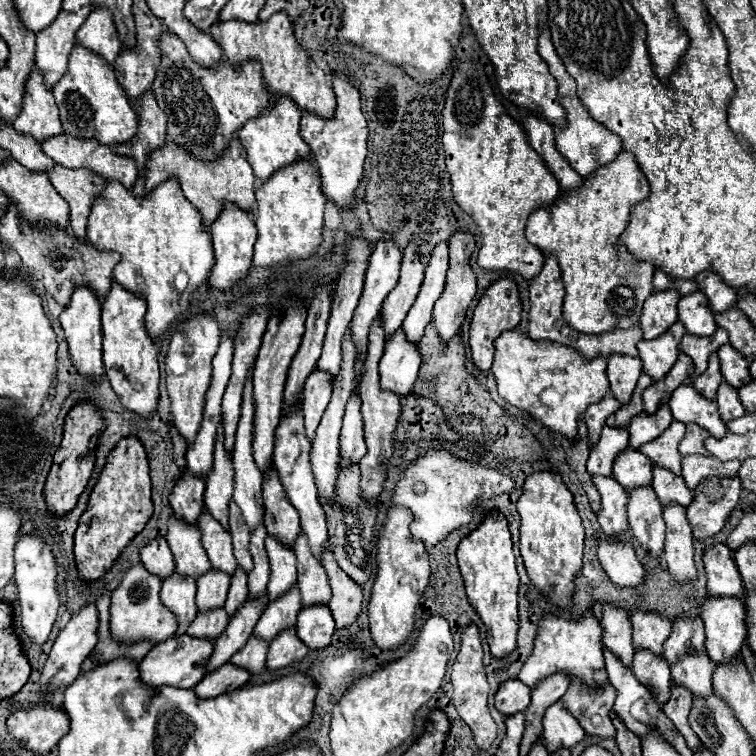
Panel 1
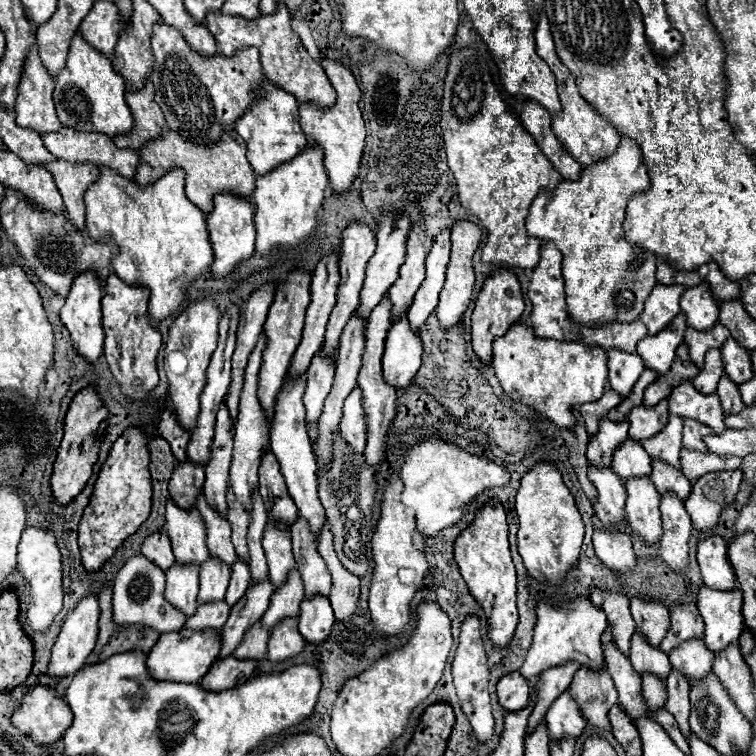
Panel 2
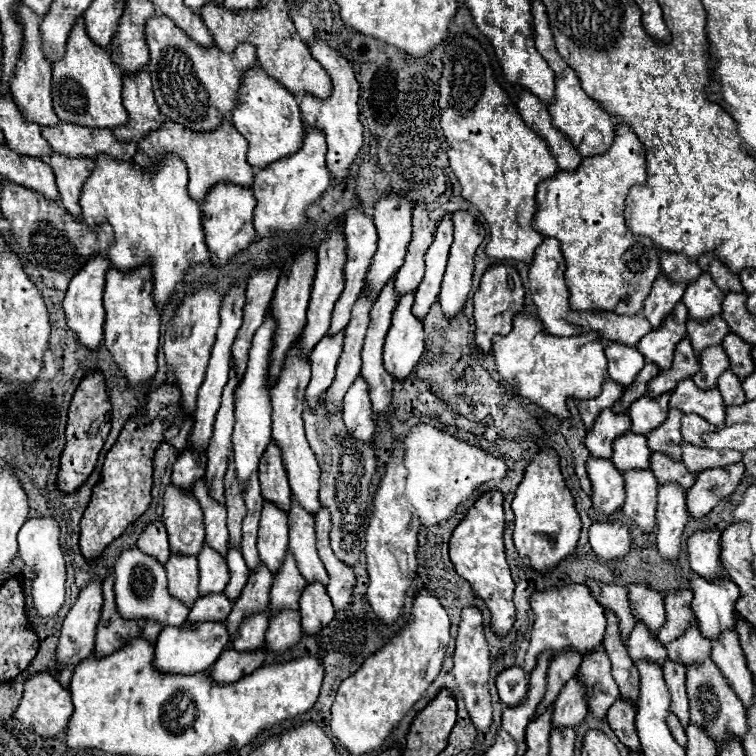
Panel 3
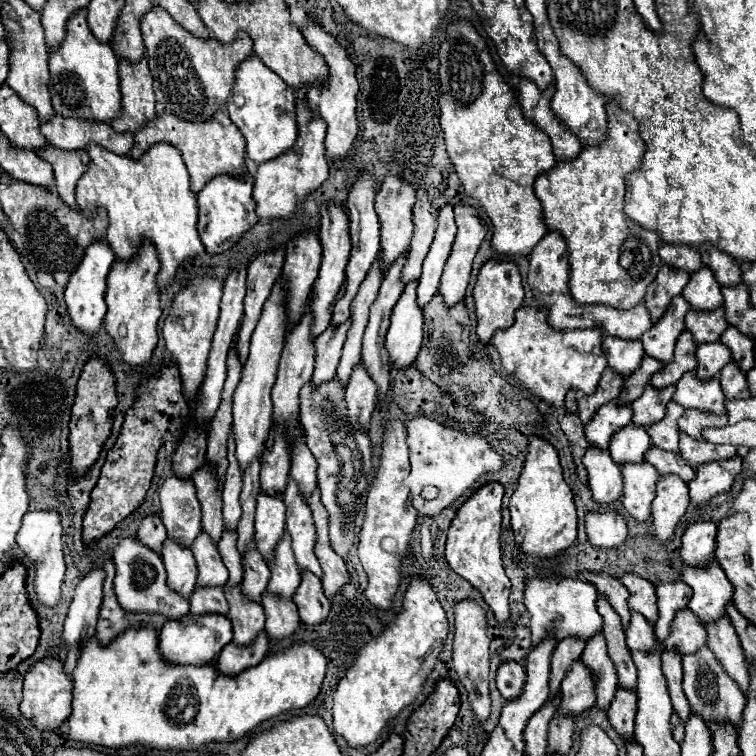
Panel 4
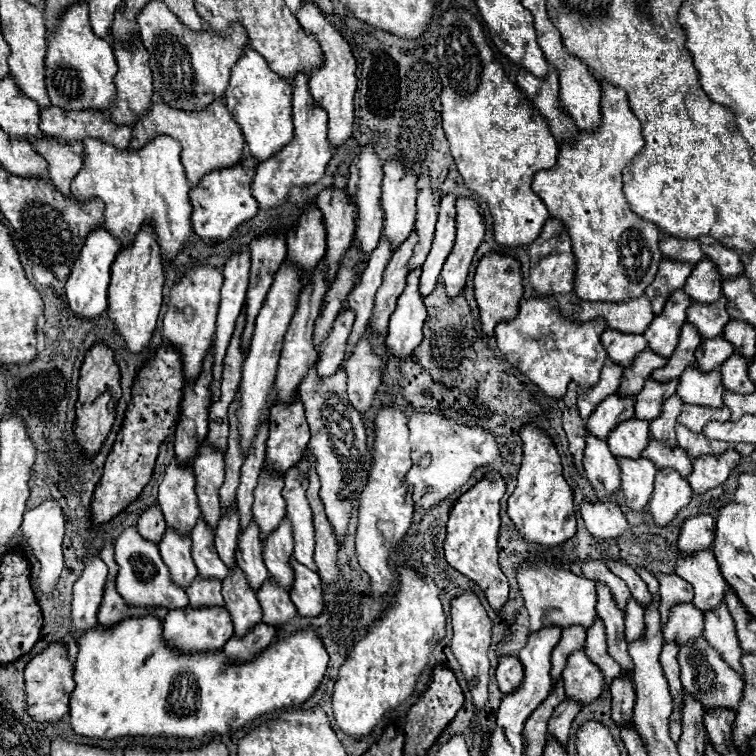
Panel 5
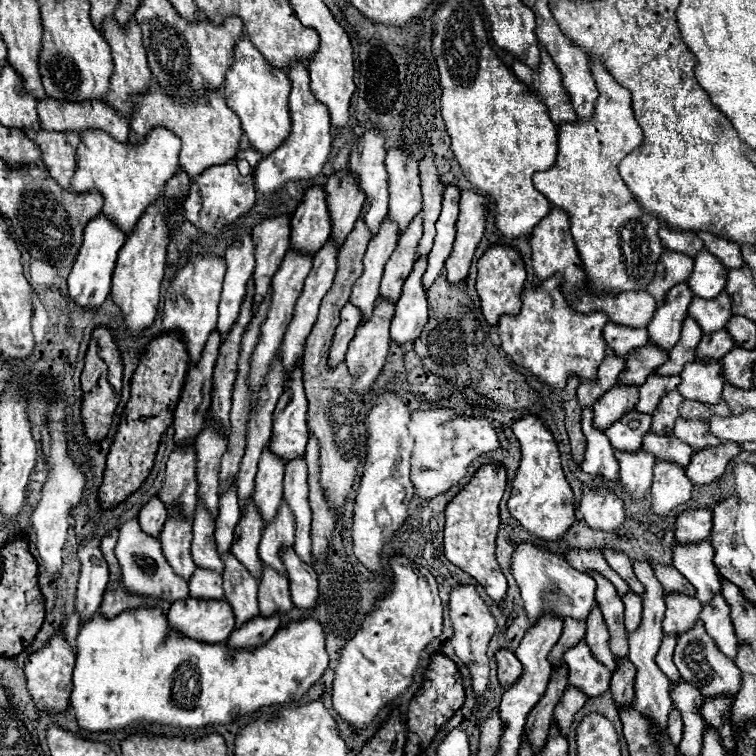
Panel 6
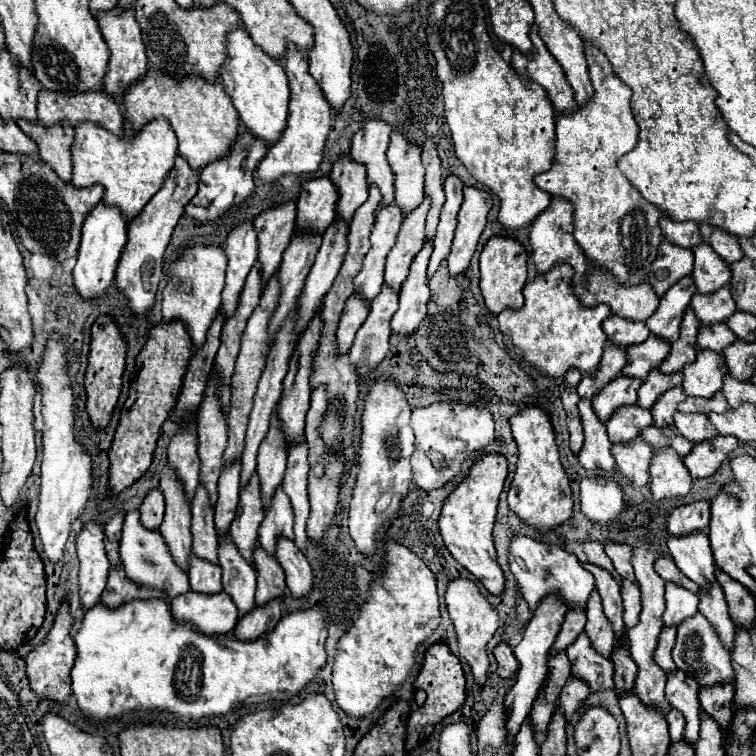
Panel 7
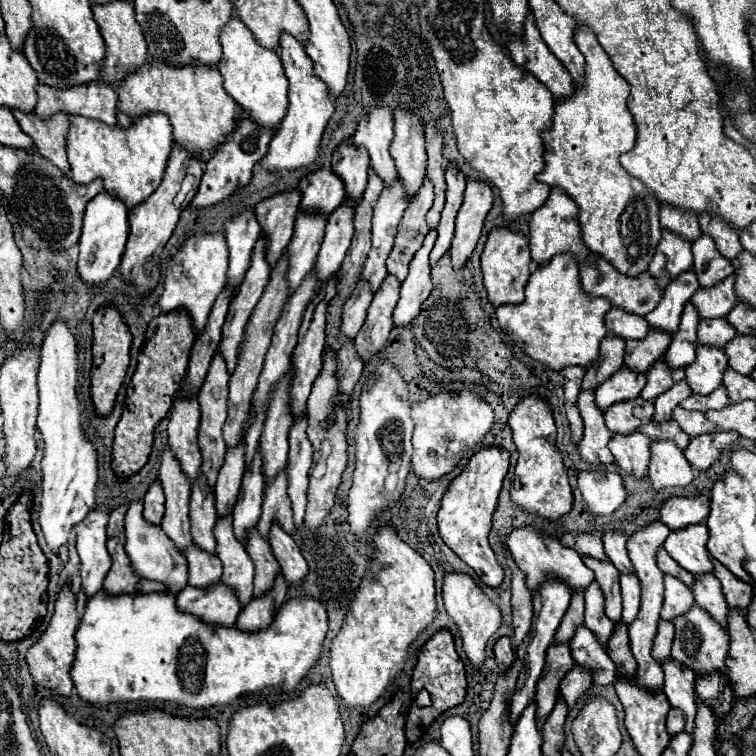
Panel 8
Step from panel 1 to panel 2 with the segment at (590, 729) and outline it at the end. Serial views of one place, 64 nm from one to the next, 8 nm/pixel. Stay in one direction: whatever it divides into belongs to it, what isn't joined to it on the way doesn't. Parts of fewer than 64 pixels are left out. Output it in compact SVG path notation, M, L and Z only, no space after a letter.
M606 666L598 672L580 668L574 674L574 680L568 690L588 726L596 726L600 730L612 730L608 710L618 702L618 694L610 674L606 672Z

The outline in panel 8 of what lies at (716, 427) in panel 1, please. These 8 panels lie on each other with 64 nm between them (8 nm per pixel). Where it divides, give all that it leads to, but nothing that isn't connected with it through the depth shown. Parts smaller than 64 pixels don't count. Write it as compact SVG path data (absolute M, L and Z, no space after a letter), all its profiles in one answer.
M698 346L696 348L696 362L686 366L686 382L692 394L710 394L722 384L722 374L728 368L728 358L724 350L714 346Z

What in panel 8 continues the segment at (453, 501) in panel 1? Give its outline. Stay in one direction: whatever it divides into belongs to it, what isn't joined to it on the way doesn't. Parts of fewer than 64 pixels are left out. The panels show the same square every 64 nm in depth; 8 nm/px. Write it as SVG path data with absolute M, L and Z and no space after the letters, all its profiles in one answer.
M438 392L428 400L412 406L414 420L414 454L412 454L412 470L418 478L426 482L436 482L454 470L460 454L480 446L484 436L490 434L494 424L492 408L470 392L462 392L458 396L450 396L446 392Z

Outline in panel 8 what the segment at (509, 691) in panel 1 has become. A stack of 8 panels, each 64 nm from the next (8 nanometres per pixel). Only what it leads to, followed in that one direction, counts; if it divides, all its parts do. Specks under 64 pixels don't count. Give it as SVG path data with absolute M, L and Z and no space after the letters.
M500 638L494 644L494 656L496 656L500 672L506 672L514 664L514 650L510 648L510 638Z

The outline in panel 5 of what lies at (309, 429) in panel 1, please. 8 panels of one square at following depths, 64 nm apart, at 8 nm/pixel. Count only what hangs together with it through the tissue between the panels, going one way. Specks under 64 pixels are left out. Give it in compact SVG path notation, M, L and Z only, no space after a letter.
M350 308L344 310L336 318L328 338L322 340L320 358L318 358L318 364L316 364L320 378L326 378L326 376L338 372L338 368L340 368L340 364L344 360L344 350L346 350L346 342L348 342L354 318L356 318L354 310L350 310Z

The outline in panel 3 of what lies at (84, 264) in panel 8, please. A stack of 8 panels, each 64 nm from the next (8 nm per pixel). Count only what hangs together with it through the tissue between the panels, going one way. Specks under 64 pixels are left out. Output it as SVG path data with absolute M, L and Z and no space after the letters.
M102 256L90 258L90 262L70 280L70 286L68 286L66 298L64 298L64 314L66 314L68 328L76 334L78 342L92 352L98 350L98 346L102 344L102 338L104 338L102 294L104 294L104 274L108 268L110 268L108 258L102 258Z

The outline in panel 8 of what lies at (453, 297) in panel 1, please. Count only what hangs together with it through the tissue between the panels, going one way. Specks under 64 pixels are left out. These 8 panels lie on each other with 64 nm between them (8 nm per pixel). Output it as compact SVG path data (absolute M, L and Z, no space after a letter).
M468 180L464 202L462 202L462 208L458 210L456 232L450 248L450 260L454 270L462 268L470 260L490 208L492 208L490 186L480 180Z

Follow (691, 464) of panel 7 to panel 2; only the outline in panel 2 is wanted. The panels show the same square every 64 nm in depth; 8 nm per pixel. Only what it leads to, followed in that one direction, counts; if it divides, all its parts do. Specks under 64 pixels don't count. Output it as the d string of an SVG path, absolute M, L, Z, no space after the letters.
M742 470L714 472L702 476L694 484L690 498L684 502L692 518L692 526L700 532L714 530L718 526L722 508L734 502L740 482Z

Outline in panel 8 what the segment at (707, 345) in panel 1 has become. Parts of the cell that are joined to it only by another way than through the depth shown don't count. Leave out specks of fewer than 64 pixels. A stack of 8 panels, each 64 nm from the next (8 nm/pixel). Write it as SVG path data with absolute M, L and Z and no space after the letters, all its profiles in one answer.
M734 276L726 278L710 290L698 290L690 302L696 306L700 318L726 318L728 312L736 306Z

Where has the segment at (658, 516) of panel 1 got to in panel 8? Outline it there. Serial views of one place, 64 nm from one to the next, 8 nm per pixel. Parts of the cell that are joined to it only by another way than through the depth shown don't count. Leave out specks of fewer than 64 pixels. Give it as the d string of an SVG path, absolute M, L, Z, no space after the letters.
M636 432L630 436L612 436L608 448L624 472L632 474L634 478L646 476L650 462L650 438L646 438L646 434Z

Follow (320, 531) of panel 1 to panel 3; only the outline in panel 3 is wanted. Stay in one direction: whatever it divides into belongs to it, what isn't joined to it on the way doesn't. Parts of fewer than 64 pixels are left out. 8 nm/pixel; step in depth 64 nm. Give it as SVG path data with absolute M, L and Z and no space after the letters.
M300 342L292 346L292 350L286 356L282 374L278 378L278 384L274 390L270 390L270 400L272 400L272 438L280 446L280 454L284 460L284 468L288 474L288 484L292 490L292 496L298 500L298 504L312 516L318 514L320 510L320 500L318 500L318 476L320 468L316 462L314 452L308 446L306 434L304 434L304 422L302 422L302 412L304 412L304 390L310 380L310 360L304 360L300 356Z

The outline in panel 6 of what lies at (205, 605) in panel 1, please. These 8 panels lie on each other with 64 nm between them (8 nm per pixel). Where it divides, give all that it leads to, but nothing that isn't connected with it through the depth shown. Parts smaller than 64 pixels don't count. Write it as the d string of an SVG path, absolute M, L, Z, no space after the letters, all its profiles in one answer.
M200 502L196 506L192 534L194 534L194 538L192 538L194 564L204 570L222 574L224 566L222 566L222 560L220 560L220 556L216 552L216 544L214 544L214 518Z

